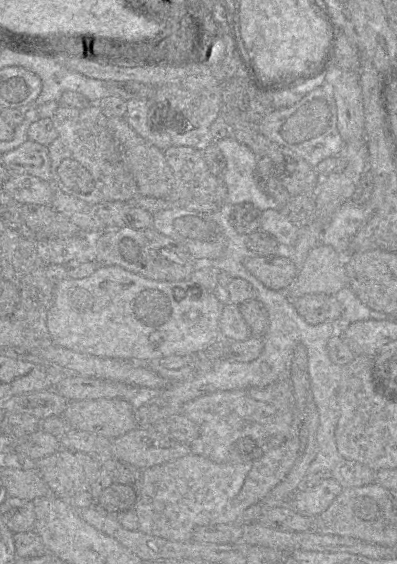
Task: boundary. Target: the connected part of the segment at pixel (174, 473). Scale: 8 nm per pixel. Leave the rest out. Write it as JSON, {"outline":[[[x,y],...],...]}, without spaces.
{"outline":[[[298,344],[293,352],[289,379],[295,399],[291,437],[282,445],[266,451],[260,458],[245,463],[215,463],[189,454],[174,461],[142,470],[141,498],[135,509],[140,531],[171,541],[188,541],[196,527],[239,523],[243,512],[261,502],[293,467],[300,448],[299,429],[310,395],[307,349]]]}

